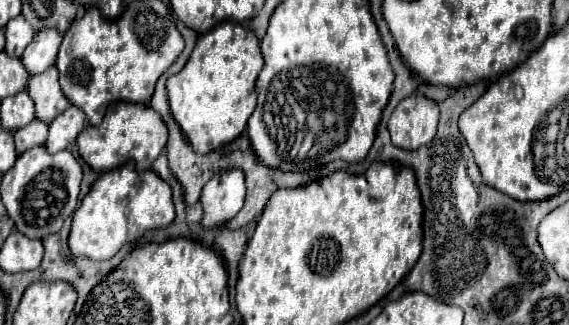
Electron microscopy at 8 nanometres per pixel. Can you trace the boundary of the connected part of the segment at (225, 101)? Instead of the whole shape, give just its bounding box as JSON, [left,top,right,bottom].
[167,21,263,155]

